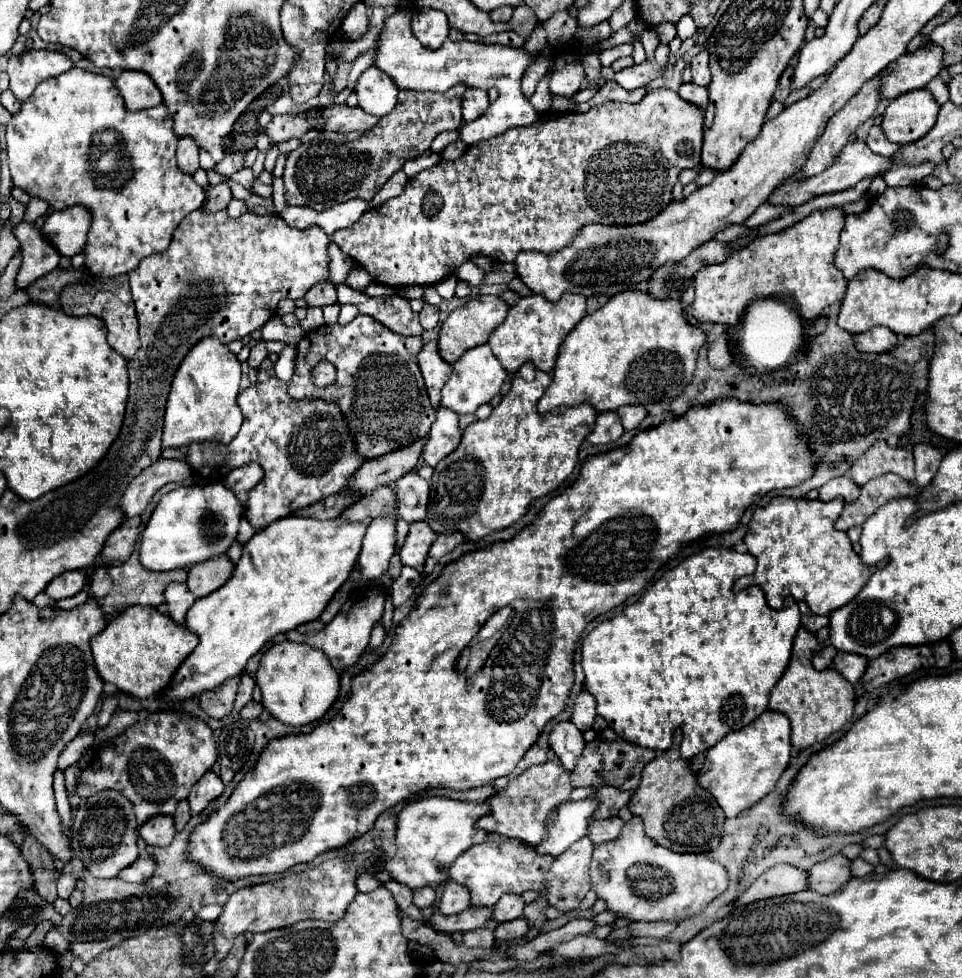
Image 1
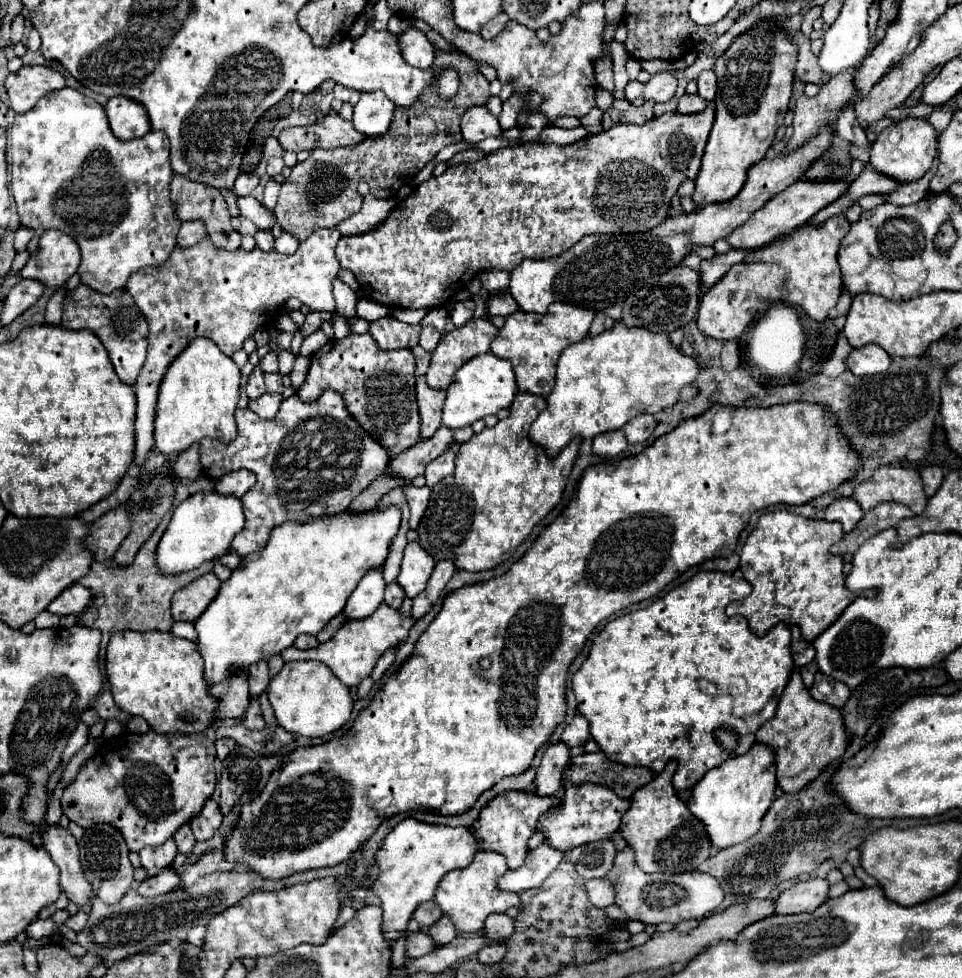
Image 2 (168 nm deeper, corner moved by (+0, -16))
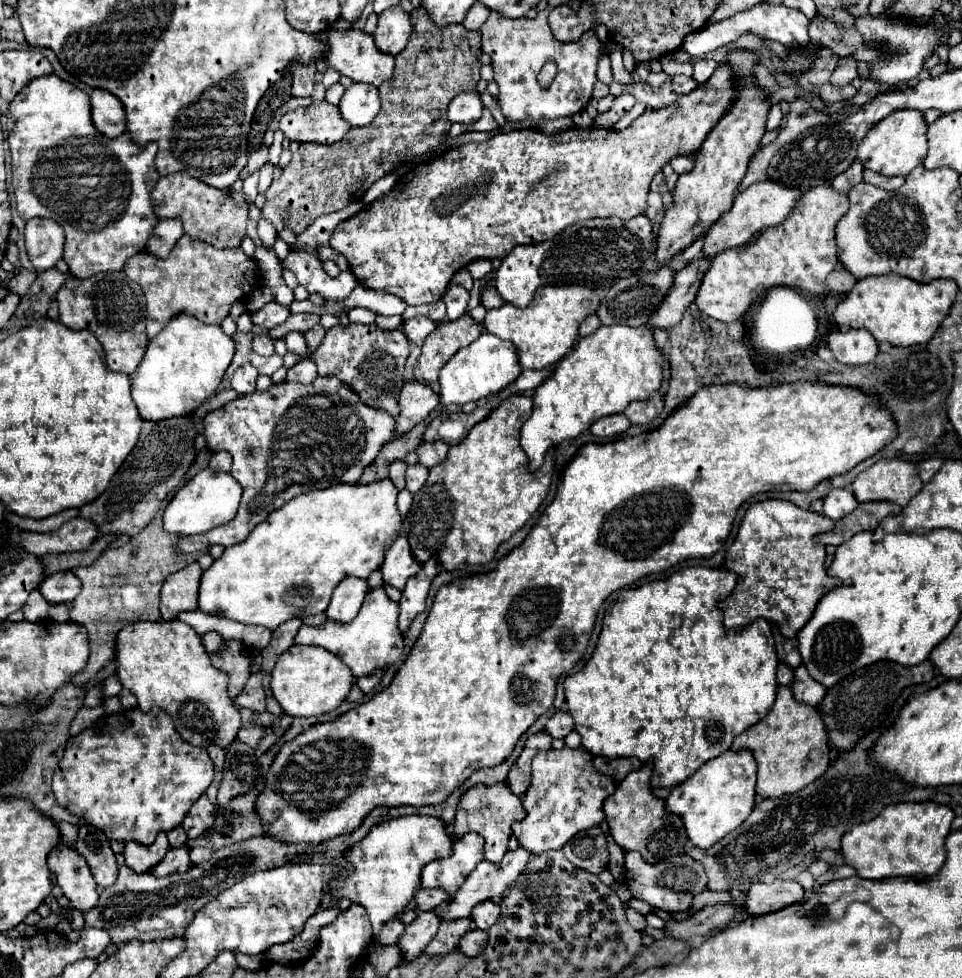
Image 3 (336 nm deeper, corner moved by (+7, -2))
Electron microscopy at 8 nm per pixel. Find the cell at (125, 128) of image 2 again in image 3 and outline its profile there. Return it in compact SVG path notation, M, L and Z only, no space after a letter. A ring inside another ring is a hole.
M96 88L90 96L92 122L108 138L116 138L126 130L126 114L122 102L108 90Z

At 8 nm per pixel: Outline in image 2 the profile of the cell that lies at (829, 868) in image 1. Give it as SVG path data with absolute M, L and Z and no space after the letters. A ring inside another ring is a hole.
M815 878L809 882L799 882L785 890L775 900L775 914L801 914L801 912L815 912L827 900L827 880Z

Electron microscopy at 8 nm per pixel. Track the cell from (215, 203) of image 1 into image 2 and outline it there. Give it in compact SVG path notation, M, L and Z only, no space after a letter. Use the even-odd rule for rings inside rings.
M193 220L193 222L183 222L181 230L177 234L177 246L179 248L187 248L193 246L197 242L201 242L207 236L205 232L205 224L201 220Z

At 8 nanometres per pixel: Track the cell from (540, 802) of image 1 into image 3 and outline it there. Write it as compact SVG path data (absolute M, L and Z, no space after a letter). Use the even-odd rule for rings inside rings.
M492 784L492 786L474 786L460 798L460 806L456 810L456 822L454 822L454 836L460 838L466 832L478 832L486 840L486 860L488 862L500 862L508 850L508 840L512 836L512 824L516 820L522 820L526 816L522 798L514 794L508 784Z

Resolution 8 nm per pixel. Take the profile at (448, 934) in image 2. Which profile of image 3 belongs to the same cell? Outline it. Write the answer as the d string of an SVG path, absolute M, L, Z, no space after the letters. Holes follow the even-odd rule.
M436 910L432 912L418 912L418 918L406 926L404 938L400 938L398 948L404 952L408 960L418 958L422 950L428 946L428 942L436 936L440 926L440 918Z

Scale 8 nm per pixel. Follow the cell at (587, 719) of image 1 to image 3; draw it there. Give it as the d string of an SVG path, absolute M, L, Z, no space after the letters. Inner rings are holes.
M556 712L548 724L546 724L546 732L550 732L552 738L566 738L570 732L574 730L574 718L570 712Z

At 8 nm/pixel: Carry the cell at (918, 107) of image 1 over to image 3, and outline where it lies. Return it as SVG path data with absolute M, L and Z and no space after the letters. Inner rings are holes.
M898 110L896 114L886 116L870 132L858 146L858 160L864 168L884 174L884 176L906 176L912 168L922 164L926 154L926 120L918 110Z

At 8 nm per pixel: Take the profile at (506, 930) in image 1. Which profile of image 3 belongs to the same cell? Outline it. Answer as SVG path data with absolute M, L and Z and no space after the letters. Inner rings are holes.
M476 928L476 930L470 930L470 932L466 932L466 934L462 936L458 948L460 948L466 956L478 956L478 954L484 952L486 944L488 944L488 934L486 934L484 930L478 930L478 928Z

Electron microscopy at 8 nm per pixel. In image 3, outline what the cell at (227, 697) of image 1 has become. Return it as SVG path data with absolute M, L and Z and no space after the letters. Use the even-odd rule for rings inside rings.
M226 640L226 648L222 652L210 654L210 660L218 670L222 670L230 676L228 696L234 700L242 692L242 688L250 676L248 648L240 646L240 642L228 642Z

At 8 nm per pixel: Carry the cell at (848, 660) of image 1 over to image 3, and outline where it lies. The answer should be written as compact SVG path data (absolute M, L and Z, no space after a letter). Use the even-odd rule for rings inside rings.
M798 666L796 668L796 680L792 684L792 692L796 696L796 700L800 702L806 702L806 704L820 704L824 700L824 694L826 694L826 686L822 686L820 682L816 682L808 670L804 666Z

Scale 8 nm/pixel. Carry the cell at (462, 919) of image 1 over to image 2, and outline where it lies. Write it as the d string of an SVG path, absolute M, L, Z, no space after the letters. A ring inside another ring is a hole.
M409 932L405 938L405 950L407 950L407 958L419 958L435 950L435 946L431 936L427 936L425 932Z

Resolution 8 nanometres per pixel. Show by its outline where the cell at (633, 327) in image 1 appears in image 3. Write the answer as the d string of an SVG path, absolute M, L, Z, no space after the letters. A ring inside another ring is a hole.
M600 326L594 334L580 338L552 376L534 390L532 416L522 424L520 444L530 458L530 468L542 466L548 448L586 432L602 416L620 414L630 402L646 400L660 390L666 376L666 358L656 346L648 326Z

